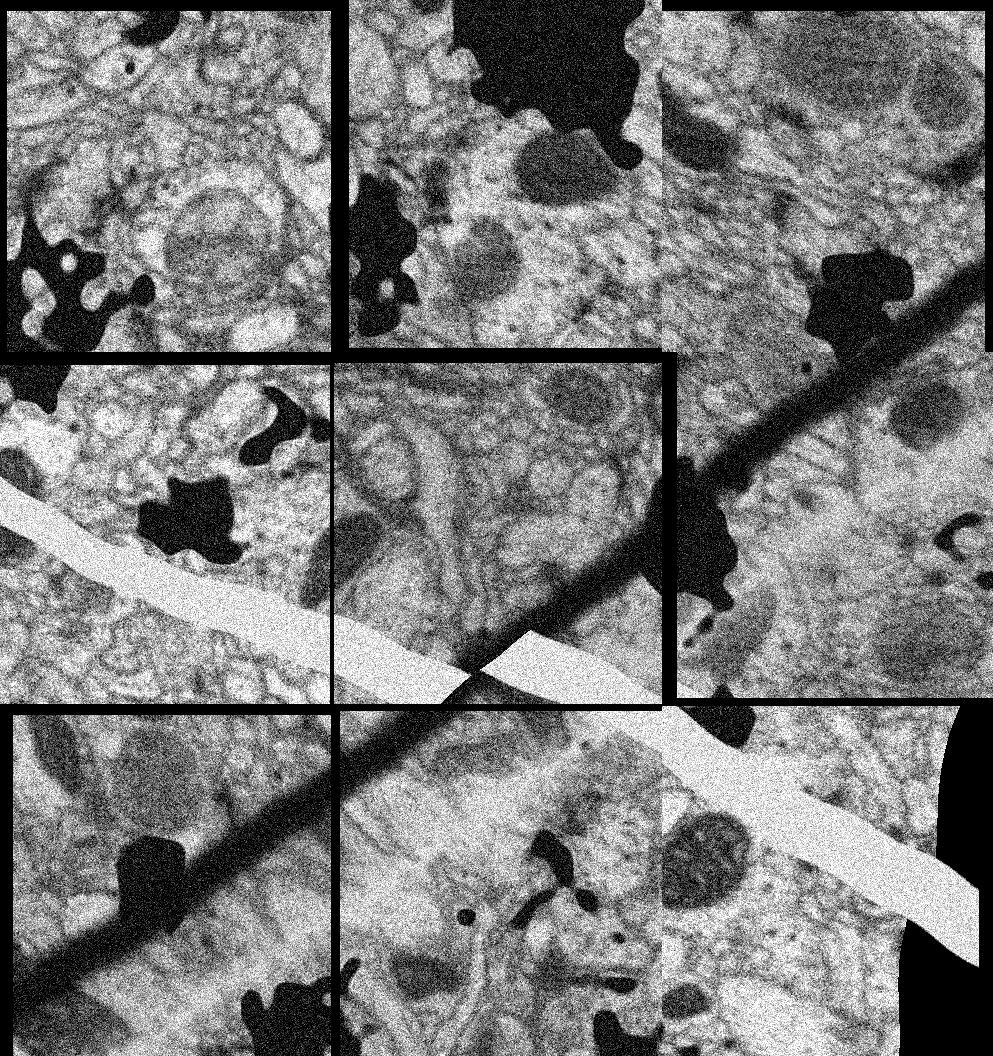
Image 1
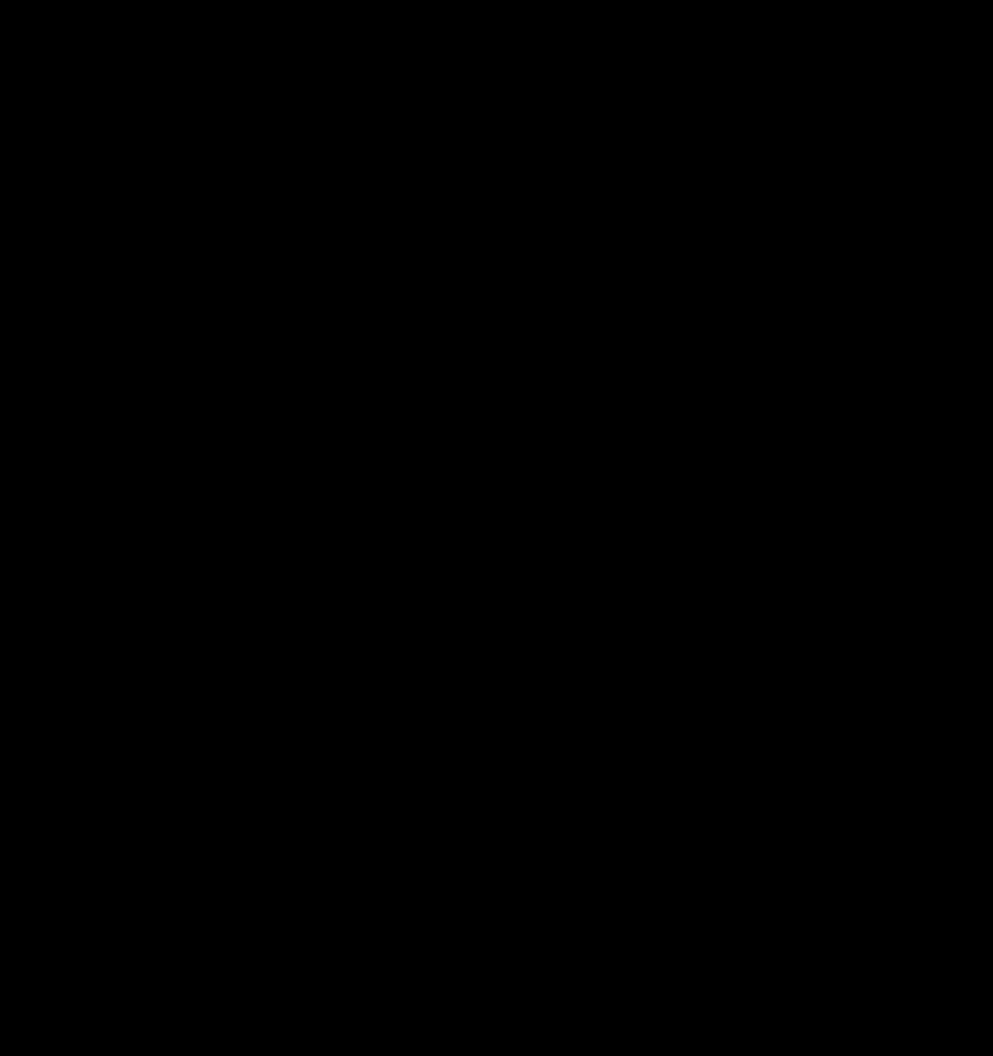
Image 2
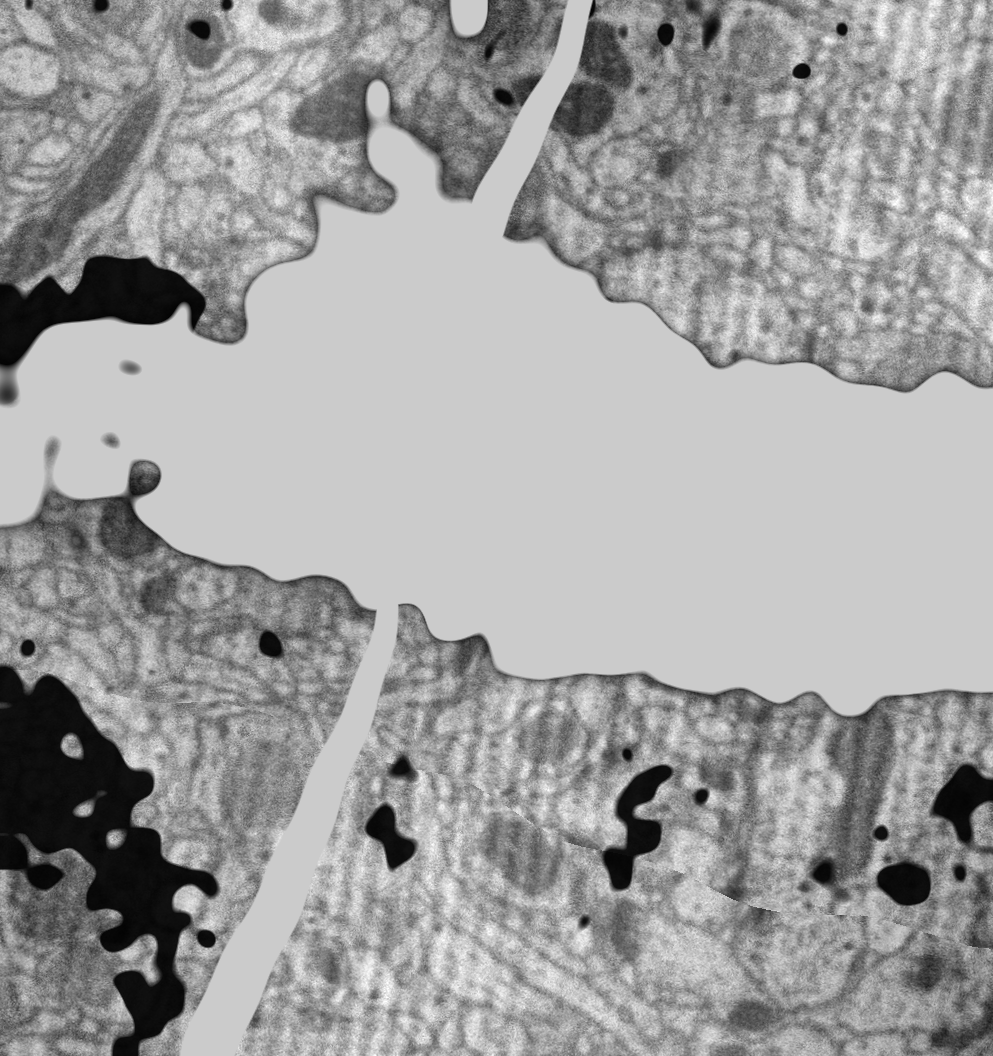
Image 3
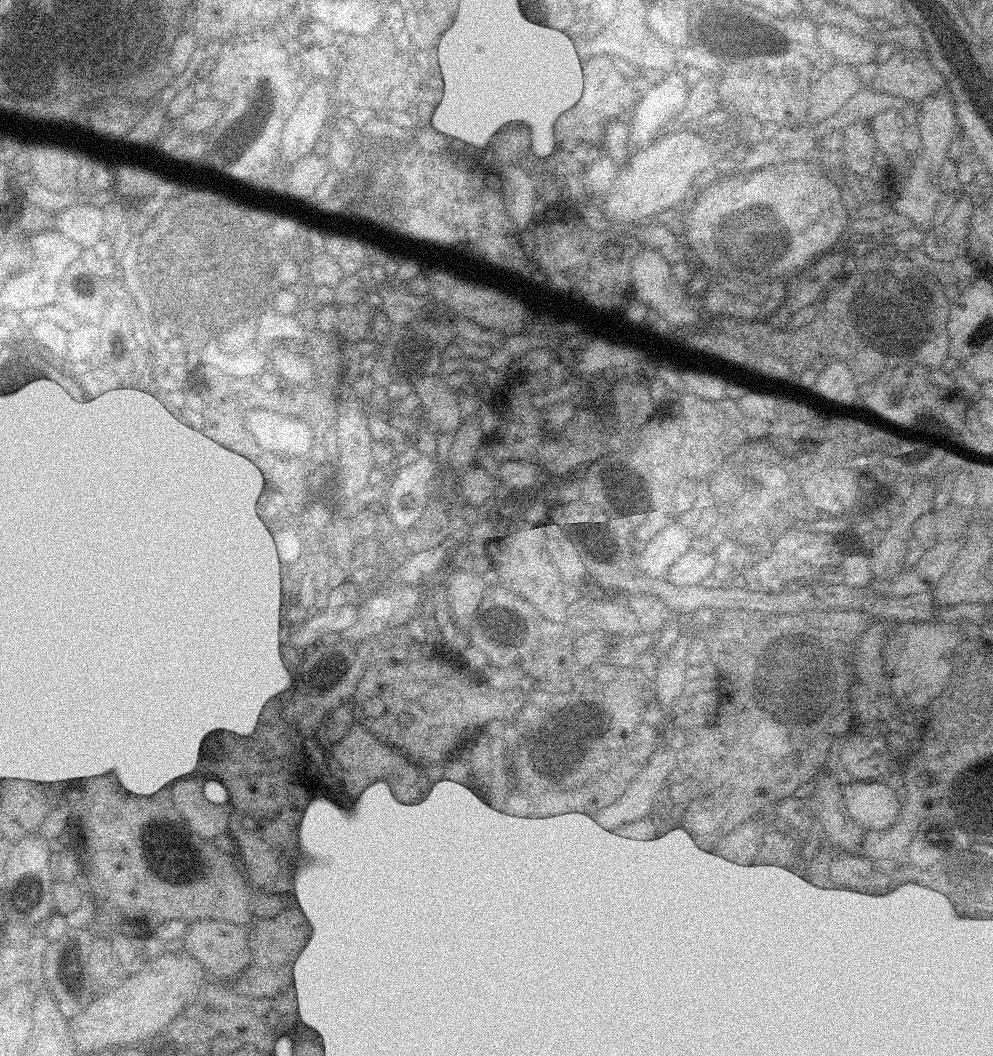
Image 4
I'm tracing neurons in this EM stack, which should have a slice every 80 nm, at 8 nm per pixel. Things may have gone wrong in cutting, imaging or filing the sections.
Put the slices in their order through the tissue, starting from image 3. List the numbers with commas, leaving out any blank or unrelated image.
3, 4, 1

